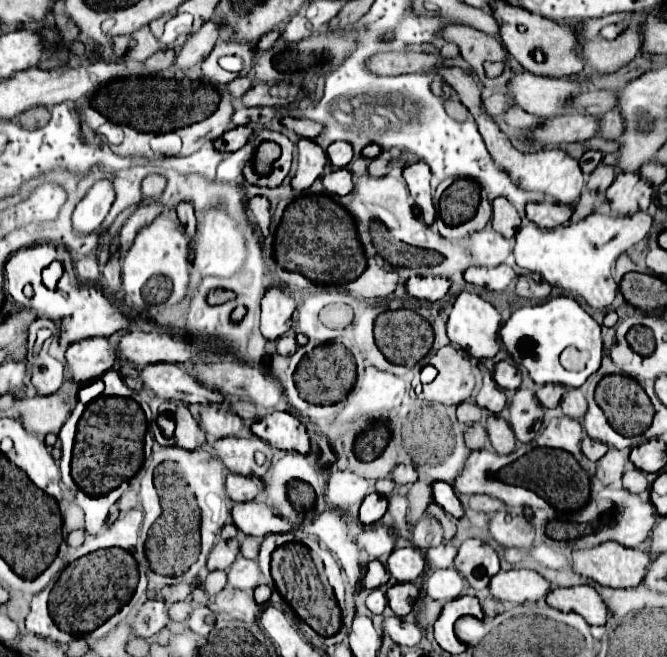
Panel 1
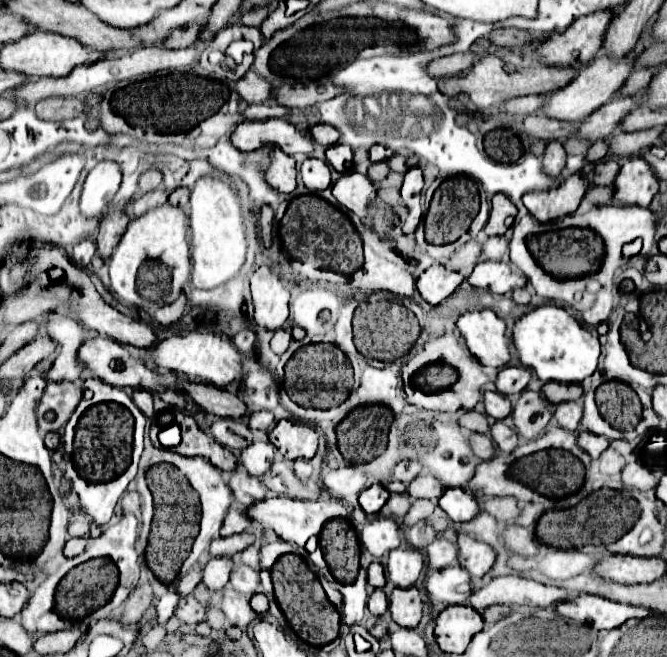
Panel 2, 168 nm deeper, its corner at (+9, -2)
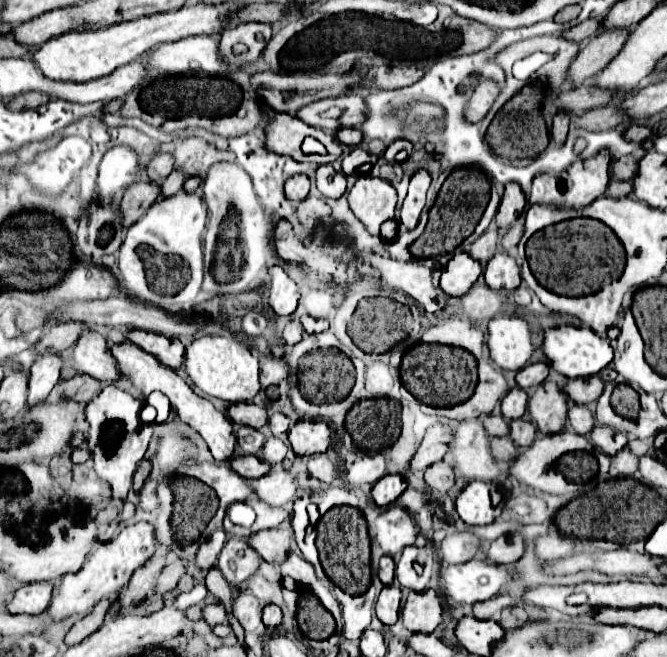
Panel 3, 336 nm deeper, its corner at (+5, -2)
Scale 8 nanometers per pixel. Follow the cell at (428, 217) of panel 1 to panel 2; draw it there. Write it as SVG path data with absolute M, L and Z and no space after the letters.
M413 167L405 173L405 181L401 187L401 197L409 209L409 215L403 223L403 233L415 233L421 221L421 189L423 189L423 173L419 167Z

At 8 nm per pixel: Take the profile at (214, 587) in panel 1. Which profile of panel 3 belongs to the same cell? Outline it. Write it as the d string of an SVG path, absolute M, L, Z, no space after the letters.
M229 537L217 567L229 585L237 587L259 569L259 553L247 543L247 537Z

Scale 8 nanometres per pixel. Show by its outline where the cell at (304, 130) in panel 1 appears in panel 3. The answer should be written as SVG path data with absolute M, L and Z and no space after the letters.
M341 129L337 133L337 139L349 147L355 147L363 141L363 133L361 133L361 129Z

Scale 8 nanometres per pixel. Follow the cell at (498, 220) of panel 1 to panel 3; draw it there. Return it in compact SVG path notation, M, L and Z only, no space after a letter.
M507 183L499 211L497 211L497 225L501 229L509 227L521 215L525 203L527 201L525 201L525 193L521 191L521 187L517 183Z

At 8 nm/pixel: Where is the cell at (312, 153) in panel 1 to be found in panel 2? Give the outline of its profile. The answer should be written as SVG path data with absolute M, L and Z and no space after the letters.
M309 157L303 161L301 179L303 179L305 187L312 193L317 193L319 189L325 189L333 183L329 165L315 157Z

